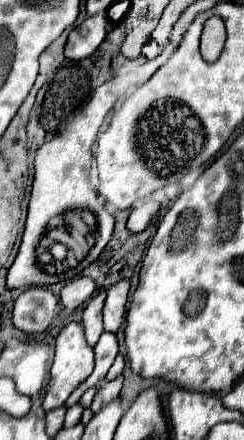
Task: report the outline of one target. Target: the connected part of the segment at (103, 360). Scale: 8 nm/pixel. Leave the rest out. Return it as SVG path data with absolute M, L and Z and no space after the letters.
M103 332L97 346L95 346L95 370L93 374L69 396L69 400L65 402L67 408L71 408L73 404L79 402L79 398L85 394L85 390L97 386L101 380L105 380L105 374L109 372L113 360L117 356L117 338L115 334L109 334L109 332Z

